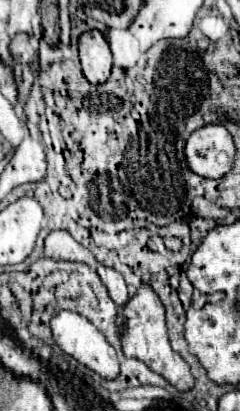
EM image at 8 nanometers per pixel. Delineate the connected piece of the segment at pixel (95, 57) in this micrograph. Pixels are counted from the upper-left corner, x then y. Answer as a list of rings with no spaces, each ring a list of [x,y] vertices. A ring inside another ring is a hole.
[[[98,30],[86,32],[80,36],[80,62],[82,72],[90,84],[104,84],[112,68],[112,52],[108,42]]]

